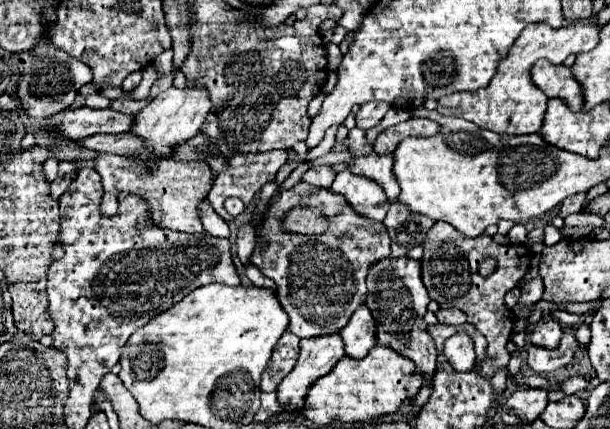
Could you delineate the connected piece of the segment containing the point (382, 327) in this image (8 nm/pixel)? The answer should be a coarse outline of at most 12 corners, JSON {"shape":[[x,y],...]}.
{"shape":[[388,258],[368,272],[378,344],[428,380],[436,346],[422,316],[420,262]]}

